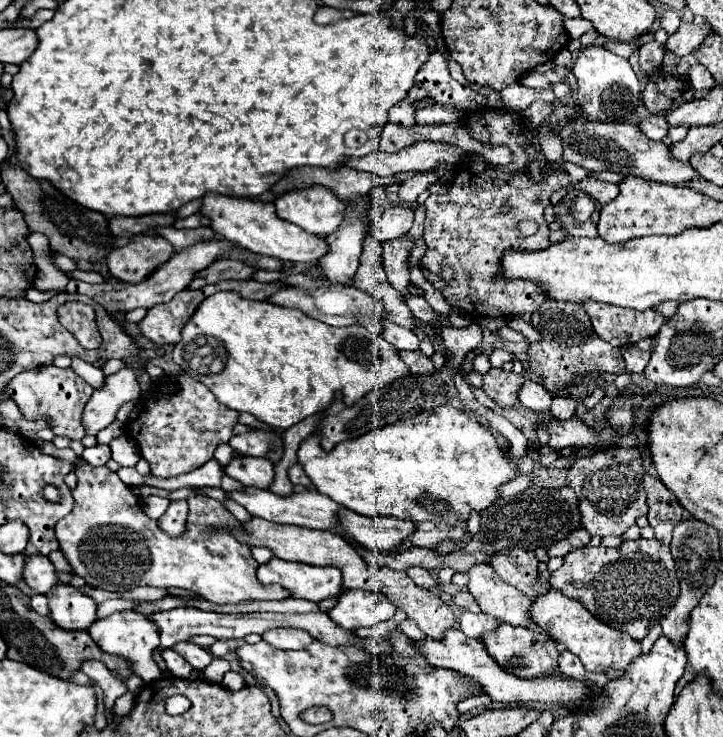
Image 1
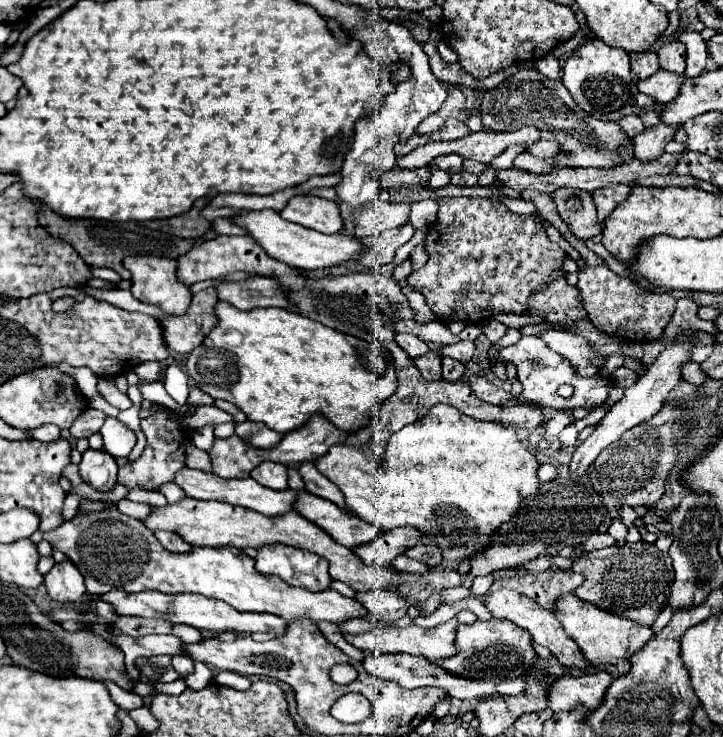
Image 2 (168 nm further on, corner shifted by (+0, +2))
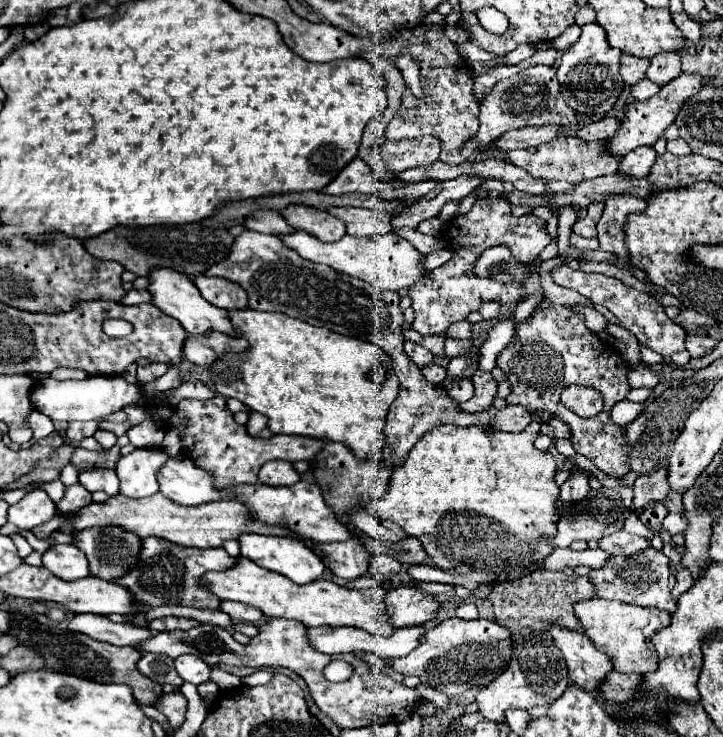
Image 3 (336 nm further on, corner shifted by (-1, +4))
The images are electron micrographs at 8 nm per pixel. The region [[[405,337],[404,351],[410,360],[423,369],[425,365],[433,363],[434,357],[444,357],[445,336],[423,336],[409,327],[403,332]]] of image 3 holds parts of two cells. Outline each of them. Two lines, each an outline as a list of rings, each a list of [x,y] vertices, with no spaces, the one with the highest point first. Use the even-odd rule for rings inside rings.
[[[409,327],[403,332],[405,340],[413,341],[418,345],[426,347],[434,357],[444,357],[445,355],[445,336],[423,336],[418,332],[414,332],[414,329]]]
[[[410,340],[404,341],[404,351],[410,360],[417,365],[417,368],[423,369],[425,365],[430,365],[434,361],[434,355],[423,347],[423,345],[418,345]]]

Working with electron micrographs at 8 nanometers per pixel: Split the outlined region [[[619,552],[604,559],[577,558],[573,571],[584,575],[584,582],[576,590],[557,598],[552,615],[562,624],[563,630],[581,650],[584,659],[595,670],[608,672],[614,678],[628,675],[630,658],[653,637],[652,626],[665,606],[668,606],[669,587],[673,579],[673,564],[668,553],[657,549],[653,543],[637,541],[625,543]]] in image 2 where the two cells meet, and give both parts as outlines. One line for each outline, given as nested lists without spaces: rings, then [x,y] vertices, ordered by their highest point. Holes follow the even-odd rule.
[[[645,541],[625,543],[620,548],[619,552],[604,559],[577,558],[573,563],[573,571],[582,573],[584,582],[572,591],[573,595],[619,618],[653,626],[659,613],[668,606],[669,587],[672,587],[673,579],[670,555]]]
[[[573,592],[563,594],[557,598],[552,606],[552,615],[562,624],[563,630],[570,639],[573,639],[581,650],[584,659],[595,670],[608,672],[614,678],[628,675],[630,671],[630,658],[653,637],[652,626],[640,625],[618,615],[607,613],[599,607],[582,601],[573,595]]]

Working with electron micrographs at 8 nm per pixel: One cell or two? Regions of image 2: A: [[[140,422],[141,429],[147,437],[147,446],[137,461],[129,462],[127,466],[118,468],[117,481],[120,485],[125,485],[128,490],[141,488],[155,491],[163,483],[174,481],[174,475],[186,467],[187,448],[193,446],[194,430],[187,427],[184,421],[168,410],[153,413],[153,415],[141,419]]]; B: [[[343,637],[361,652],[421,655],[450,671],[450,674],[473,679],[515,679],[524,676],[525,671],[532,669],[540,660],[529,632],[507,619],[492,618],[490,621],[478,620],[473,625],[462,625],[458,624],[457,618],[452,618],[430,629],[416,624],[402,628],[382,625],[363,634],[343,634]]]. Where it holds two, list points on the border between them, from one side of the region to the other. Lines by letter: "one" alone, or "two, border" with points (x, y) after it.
A: one
B: two, border (458, 624), (453, 638), (456, 653), (447, 658), (441, 658), (436, 664)

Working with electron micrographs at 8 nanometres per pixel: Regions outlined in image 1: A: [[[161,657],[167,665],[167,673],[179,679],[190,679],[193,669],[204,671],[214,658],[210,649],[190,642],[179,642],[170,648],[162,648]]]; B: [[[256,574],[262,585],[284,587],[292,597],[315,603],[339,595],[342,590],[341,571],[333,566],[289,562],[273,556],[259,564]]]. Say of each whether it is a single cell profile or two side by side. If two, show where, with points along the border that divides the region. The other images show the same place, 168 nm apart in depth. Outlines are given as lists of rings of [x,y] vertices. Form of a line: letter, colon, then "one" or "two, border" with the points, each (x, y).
A: two, border (169, 648), (176, 651), (193, 668)
B: one

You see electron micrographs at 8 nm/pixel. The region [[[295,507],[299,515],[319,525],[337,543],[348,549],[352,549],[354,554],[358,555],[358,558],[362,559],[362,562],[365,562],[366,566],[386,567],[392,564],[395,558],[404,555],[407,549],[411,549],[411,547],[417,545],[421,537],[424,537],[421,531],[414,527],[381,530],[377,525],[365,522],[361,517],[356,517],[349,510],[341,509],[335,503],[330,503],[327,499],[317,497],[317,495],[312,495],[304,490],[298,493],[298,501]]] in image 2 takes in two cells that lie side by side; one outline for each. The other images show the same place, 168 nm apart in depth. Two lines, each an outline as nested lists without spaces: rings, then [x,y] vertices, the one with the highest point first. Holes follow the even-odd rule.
[[[308,491],[298,493],[296,512],[305,519],[319,525],[337,543],[352,549],[377,538],[382,531],[361,517],[356,517],[349,510],[344,510],[327,499],[312,495]]]
[[[414,527],[382,530],[376,539],[352,548],[352,551],[366,566],[386,567],[392,564],[395,558],[404,555],[407,549],[417,545],[421,537],[424,535]]]

